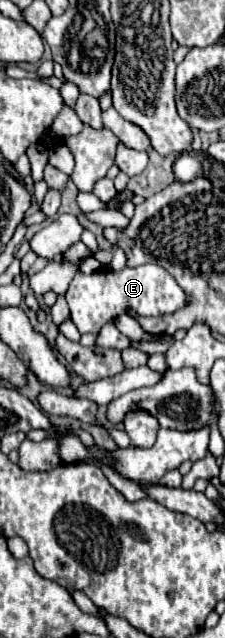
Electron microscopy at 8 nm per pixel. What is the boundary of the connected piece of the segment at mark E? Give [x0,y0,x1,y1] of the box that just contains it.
[65,263,187,333]

